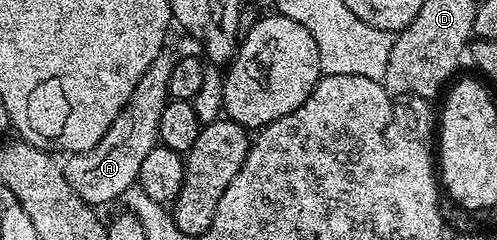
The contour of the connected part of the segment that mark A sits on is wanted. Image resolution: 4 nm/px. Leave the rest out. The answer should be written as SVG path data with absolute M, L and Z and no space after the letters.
M170 52L159 54L157 60L149 64L147 74L137 80L133 96L129 96L117 120L109 124L109 132L105 132L105 136L101 136L101 140L84 154L70 155L62 163L69 188L73 188L73 192L77 192L77 196L81 196L81 200L85 200L92 208L100 208L99 206L113 201L114 198L122 199L138 183L141 163L159 142L161 112L165 112L169 101L167 85L176 61L176 55L173 56Z

